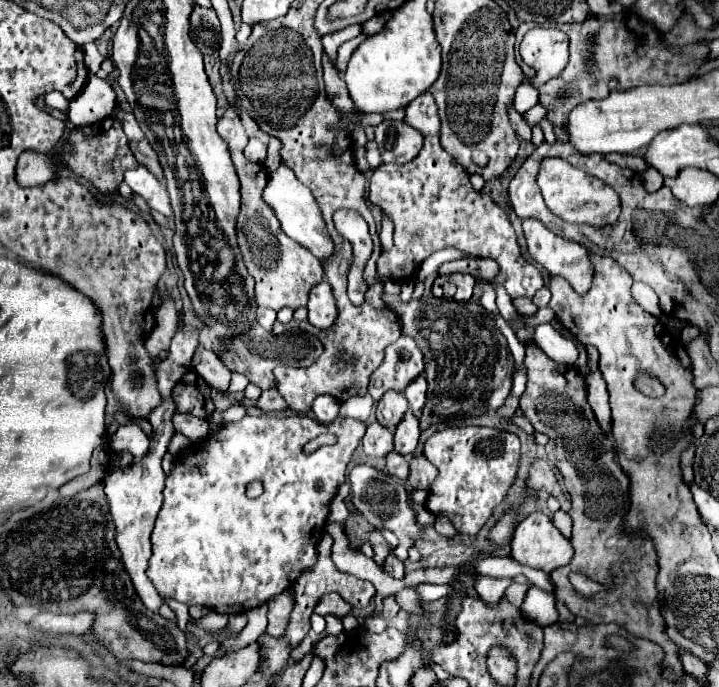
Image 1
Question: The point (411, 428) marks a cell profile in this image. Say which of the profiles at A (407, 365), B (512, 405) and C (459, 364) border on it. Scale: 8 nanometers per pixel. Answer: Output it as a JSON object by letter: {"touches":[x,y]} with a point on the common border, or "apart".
{"A":"apart","B":"apart","C":{"touches":[419,423]}}

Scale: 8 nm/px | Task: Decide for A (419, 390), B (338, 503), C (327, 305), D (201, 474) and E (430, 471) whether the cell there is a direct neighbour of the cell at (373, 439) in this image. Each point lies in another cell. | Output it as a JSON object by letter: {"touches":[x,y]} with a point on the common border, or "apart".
{"A":"apart","B":"apart","C":"apart","D":{"touches":[364,433]},"E":"apart"}

